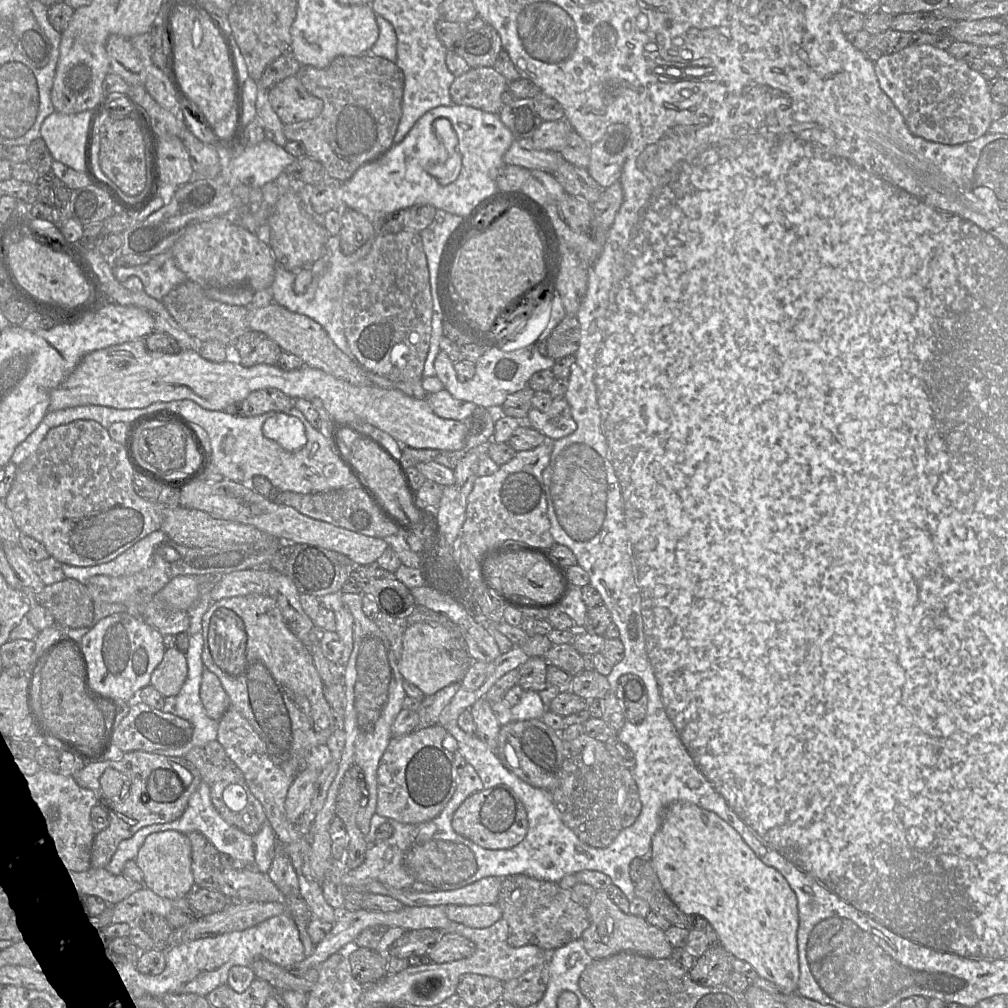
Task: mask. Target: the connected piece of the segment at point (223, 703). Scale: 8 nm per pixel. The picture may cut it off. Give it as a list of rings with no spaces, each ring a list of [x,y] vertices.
[[[205,666],[202,672],[200,698],[206,714],[218,722],[230,708],[230,699],[219,678]]]

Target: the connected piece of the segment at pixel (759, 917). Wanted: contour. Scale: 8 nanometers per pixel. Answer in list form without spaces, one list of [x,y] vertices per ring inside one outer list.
[[[672,803],[652,837],[651,859],[665,892],[683,913],[704,917],[716,931],[720,945],[734,958],[752,965],[759,977],[787,992],[797,992],[800,968],[796,893],[779,871],[760,860],[734,828],[715,813],[695,804]]]

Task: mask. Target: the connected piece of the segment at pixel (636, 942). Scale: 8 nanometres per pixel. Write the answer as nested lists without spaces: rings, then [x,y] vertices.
[[[605,890],[596,892],[587,906],[590,925],[580,937],[592,959],[602,959],[619,952],[634,952],[651,958],[669,958],[673,947],[665,932],[649,924],[645,918],[625,913],[608,897]]]

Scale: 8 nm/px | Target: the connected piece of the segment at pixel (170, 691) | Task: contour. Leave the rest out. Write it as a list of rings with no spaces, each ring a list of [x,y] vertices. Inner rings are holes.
[[[175,646],[166,649],[160,664],[150,677],[152,685],[162,696],[177,695],[186,681],[188,664],[186,655]]]

